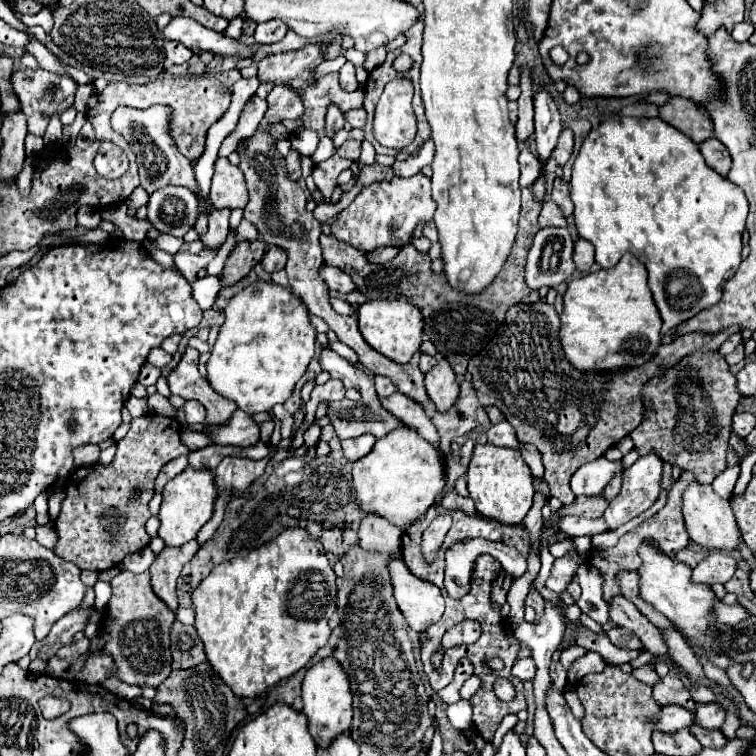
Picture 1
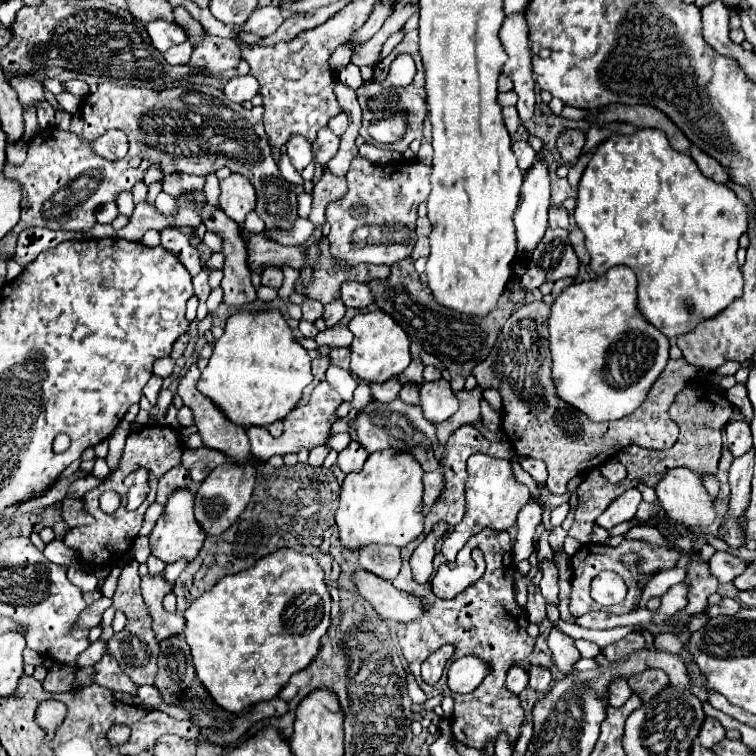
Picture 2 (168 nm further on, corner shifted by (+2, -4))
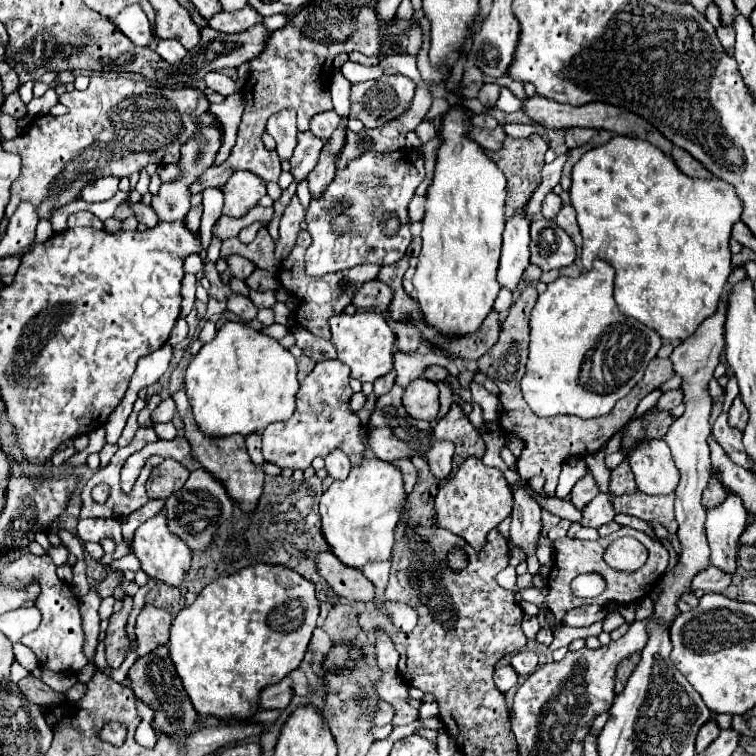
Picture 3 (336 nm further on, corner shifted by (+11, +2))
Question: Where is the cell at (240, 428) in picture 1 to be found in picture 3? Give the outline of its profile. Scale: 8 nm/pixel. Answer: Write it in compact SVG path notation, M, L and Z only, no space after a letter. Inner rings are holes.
M326 360L314 366L304 378L296 396L296 412L286 422L270 424L262 436L262 456L280 468L306 470L316 456L326 458L332 450L344 450L352 466L360 466L366 446L362 440L362 422L356 412L350 410L352 388L348 384L348 366L338 360Z

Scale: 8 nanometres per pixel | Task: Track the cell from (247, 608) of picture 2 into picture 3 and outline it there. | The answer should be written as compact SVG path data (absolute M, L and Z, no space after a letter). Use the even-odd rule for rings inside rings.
M252 564L232 576L208 584L192 606L178 612L168 642L170 658L176 664L176 672L196 712L202 716L234 720L254 716L258 712L260 690L280 682L300 666L316 628L318 612L314 584L284 566Z

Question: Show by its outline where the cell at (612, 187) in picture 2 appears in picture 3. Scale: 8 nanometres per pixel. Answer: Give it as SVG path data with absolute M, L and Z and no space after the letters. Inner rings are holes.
M614 136L608 144L596 146L592 150L588 150L576 164L572 170L572 188L570 188L570 202L578 214L578 224L580 224L580 232L584 236L584 244L582 244L582 266L586 270L590 270L592 260L594 258L602 258L604 262L608 262L610 266L614 266L616 270L616 282L614 282L614 300L618 304L618 310L630 318L636 318L638 322L642 322L644 326L652 328L658 332L660 338L664 340L686 340L690 338L696 328L716 312L718 308L718 300L724 294L724 286L728 282L730 276L730 248L728 248L728 240L730 240L730 230L732 224L736 220L740 220L740 200L736 198L736 192L732 190L732 186L728 186L724 180L712 178L712 180L694 180L688 178L686 174L680 174L680 170L676 168L676 164L672 162L670 156L666 156L664 152L660 152L656 146L652 146L646 140L636 140L630 136Z

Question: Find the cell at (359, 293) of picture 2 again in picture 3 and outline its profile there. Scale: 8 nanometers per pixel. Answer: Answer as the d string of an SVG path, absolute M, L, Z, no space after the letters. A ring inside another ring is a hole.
M372 280L372 282L366 282L354 294L354 302L352 304L356 308L380 308L380 310L388 310L392 298L394 298L394 294L392 294L392 290L384 282Z

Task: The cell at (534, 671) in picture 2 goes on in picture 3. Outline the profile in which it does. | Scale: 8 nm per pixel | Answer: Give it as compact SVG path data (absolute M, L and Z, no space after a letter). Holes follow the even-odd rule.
M520 650L520 652L516 652L514 656L512 656L512 668L518 672L518 674L522 674L522 676L526 676L526 674L532 674L534 670L536 670L536 666L538 666L538 656L536 656L536 652L532 652L532 650Z

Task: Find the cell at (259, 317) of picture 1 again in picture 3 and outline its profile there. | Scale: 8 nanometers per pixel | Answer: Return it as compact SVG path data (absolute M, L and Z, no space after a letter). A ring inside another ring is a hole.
M226 322L212 342L204 344L200 352L192 358L184 374L186 396L192 406L192 414L200 432L214 438L224 438L232 434L248 436L252 432L262 432L272 422L288 420L296 410L296 358L278 344L278 340L264 336L244 324Z

